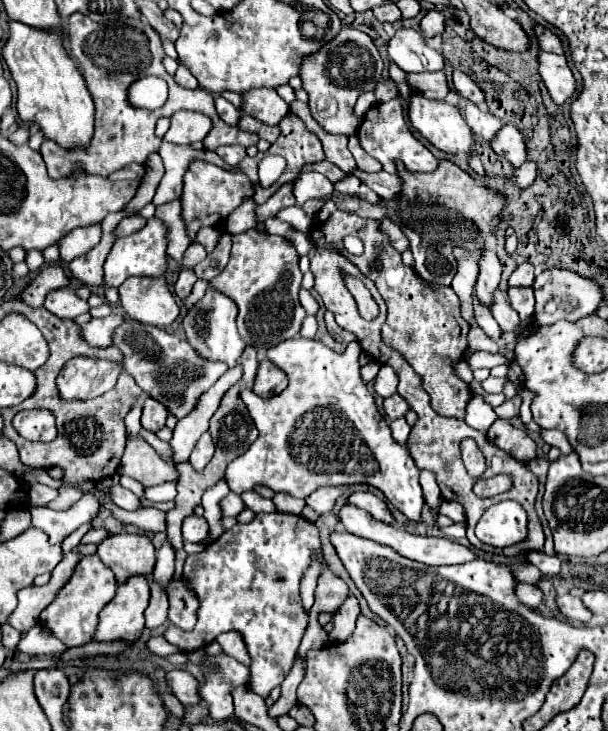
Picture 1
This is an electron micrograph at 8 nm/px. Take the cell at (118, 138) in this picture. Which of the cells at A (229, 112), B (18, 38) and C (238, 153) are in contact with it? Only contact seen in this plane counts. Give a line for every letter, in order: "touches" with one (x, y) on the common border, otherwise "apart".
A: touches (218, 114)
B: touches (91, 98)
C: touches (231, 144)

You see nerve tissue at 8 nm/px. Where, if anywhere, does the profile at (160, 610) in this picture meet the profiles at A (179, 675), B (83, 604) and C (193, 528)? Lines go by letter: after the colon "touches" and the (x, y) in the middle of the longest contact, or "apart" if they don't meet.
A: apart
B: apart
C: apart

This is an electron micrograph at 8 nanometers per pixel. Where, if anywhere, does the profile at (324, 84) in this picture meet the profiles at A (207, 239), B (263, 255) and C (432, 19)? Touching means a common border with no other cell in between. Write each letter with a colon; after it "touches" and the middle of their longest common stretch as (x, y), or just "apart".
A: apart
B: apart
C: apart

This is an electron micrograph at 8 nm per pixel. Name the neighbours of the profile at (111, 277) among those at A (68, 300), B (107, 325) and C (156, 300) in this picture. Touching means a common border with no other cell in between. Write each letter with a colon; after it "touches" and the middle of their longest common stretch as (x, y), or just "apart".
A: apart
B: apart
C: touches (139, 276)

